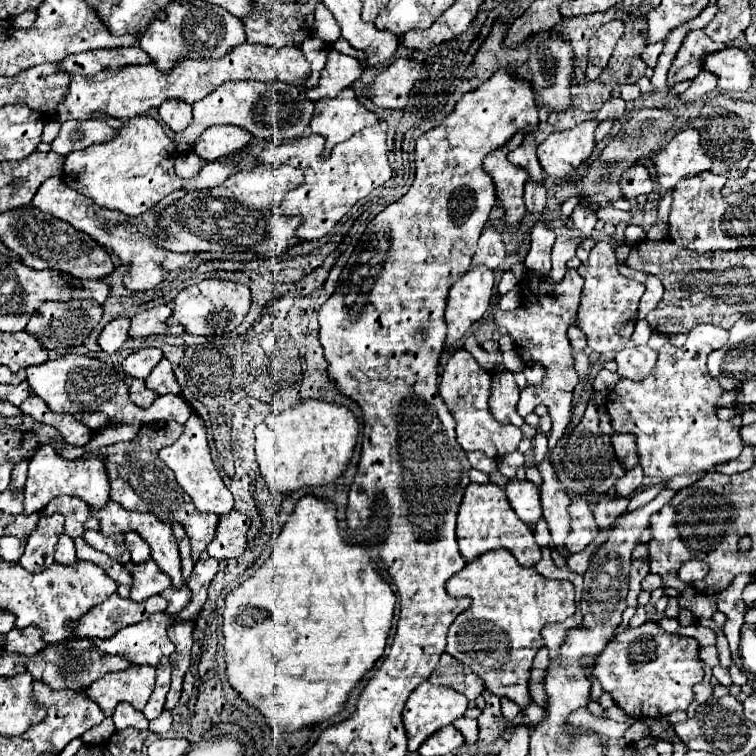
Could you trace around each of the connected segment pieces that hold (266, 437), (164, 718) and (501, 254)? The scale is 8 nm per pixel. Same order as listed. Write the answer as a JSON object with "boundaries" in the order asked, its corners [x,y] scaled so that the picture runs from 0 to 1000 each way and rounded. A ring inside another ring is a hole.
{"boundaries":[[[[401,529],[369,548],[356,548],[337,563],[337,603],[356,648],[382,653],[401,643],[427,643],[440,638],[459,616],[472,587],[472,550],[451,534],[427,529]]],[[[216,939],[205,952],[200,952],[197,955],[197,966],[202,966],[202,968],[208,968],[208,971],[216,971],[216,968],[221,968],[224,963],[226,963],[226,942],[221,942],[221,939]]],[[[644,299],[636,307],[634,323],[631,323],[631,333],[626,339],[626,352],[644,349],[644,354],[657,357],[663,352],[663,347],[668,344],[668,339],[671,339],[671,333],[668,333],[665,312],[652,299]]]]}

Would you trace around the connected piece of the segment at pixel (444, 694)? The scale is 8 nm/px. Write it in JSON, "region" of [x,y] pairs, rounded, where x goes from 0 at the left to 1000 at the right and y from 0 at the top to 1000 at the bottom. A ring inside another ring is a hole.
{"region":[[[560,902],[557,907],[552,907],[536,937],[533,937],[533,958],[538,966],[538,976],[541,976],[541,995],[552,995],[552,989],[581,963],[594,960],[599,952],[610,950],[618,939],[618,923],[610,915],[602,915],[599,910],[591,907],[575,907],[570,902]]]}

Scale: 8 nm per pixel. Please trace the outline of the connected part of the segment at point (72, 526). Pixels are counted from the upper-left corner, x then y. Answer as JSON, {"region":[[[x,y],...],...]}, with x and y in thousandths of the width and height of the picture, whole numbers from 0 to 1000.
{"region":[[[75,656],[62,667],[57,677],[81,677],[86,683],[86,706],[94,712],[110,709],[110,704],[118,698],[131,698],[131,688],[120,680],[118,667],[97,656]]]}

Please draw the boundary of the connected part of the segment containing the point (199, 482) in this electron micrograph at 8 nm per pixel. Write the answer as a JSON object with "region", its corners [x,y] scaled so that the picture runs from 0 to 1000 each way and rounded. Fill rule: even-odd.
{"region":[[[255,545],[250,550],[250,556],[242,563],[242,574],[237,577],[237,582],[231,582],[226,590],[213,595],[213,608],[229,622],[234,638],[239,646],[245,646],[245,651],[253,656],[253,661],[258,664],[258,672],[263,677],[282,677],[282,680],[300,680],[308,672],[308,656],[300,648],[300,643],[295,640],[279,601],[276,601],[276,590],[274,590],[274,569],[271,569],[271,558],[269,553]]]}

